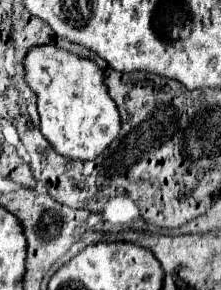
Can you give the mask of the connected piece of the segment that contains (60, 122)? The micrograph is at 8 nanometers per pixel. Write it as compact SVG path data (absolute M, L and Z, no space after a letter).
M34 46L24 58L24 80L36 94L40 132L66 158L94 160L120 132L120 114L104 84L102 70L58 46Z

